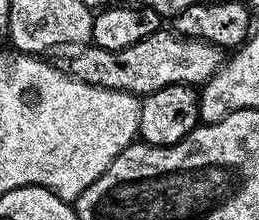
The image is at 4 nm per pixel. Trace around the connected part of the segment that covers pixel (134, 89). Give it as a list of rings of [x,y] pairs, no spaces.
[[[171,30],[149,34],[149,38],[133,42],[133,46],[125,46],[125,50],[83,46],[76,52],[79,53],[72,58],[71,68],[69,67],[70,75],[75,79],[109,90],[131,92],[140,98],[174,84],[205,85],[225,63],[224,49],[216,44],[180,36]]]

